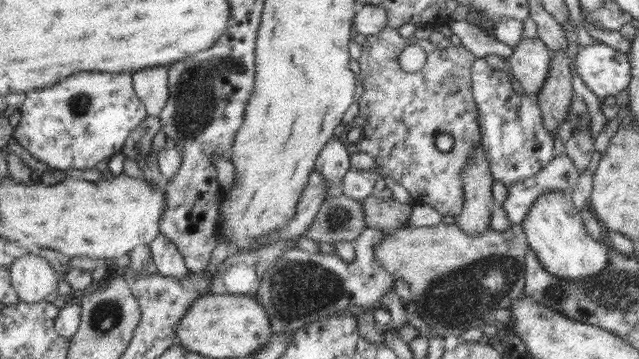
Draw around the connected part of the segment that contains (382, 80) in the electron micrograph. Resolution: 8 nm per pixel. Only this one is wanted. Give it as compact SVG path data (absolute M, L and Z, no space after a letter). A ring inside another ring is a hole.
M386 27L377 35L367 37L363 45L362 57L358 60L360 79L364 87L359 100L359 111L352 120L355 127L363 131L364 138L358 144L350 144L344 135L342 140L346 149L353 153L367 153L372 156L384 176L398 181L413 198L414 204L428 204L443 216L456 220L465 207L465 187L463 169L471 162L475 149L481 145L480 111L473 94L473 65L477 56L466 46L438 47L429 39L416 39L414 36L404 39L398 29ZM418 44L428 52L426 65L416 73L404 71L400 65L400 54L408 46ZM448 133L454 139L453 148L442 152L436 147L436 137Z

